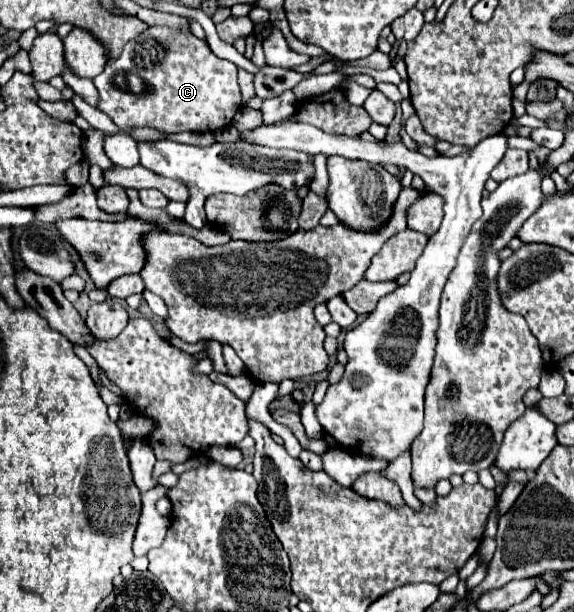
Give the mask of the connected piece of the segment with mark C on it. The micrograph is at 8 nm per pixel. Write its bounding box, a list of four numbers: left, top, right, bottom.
[95,26,241,132]

